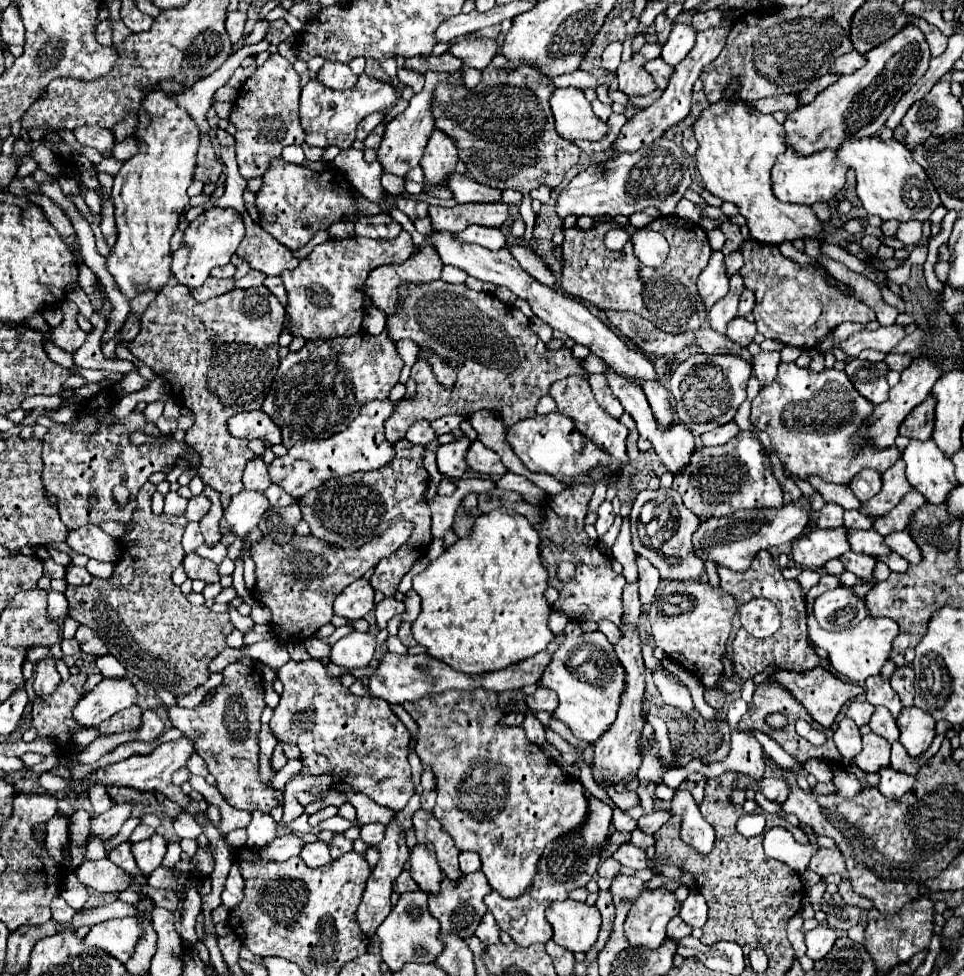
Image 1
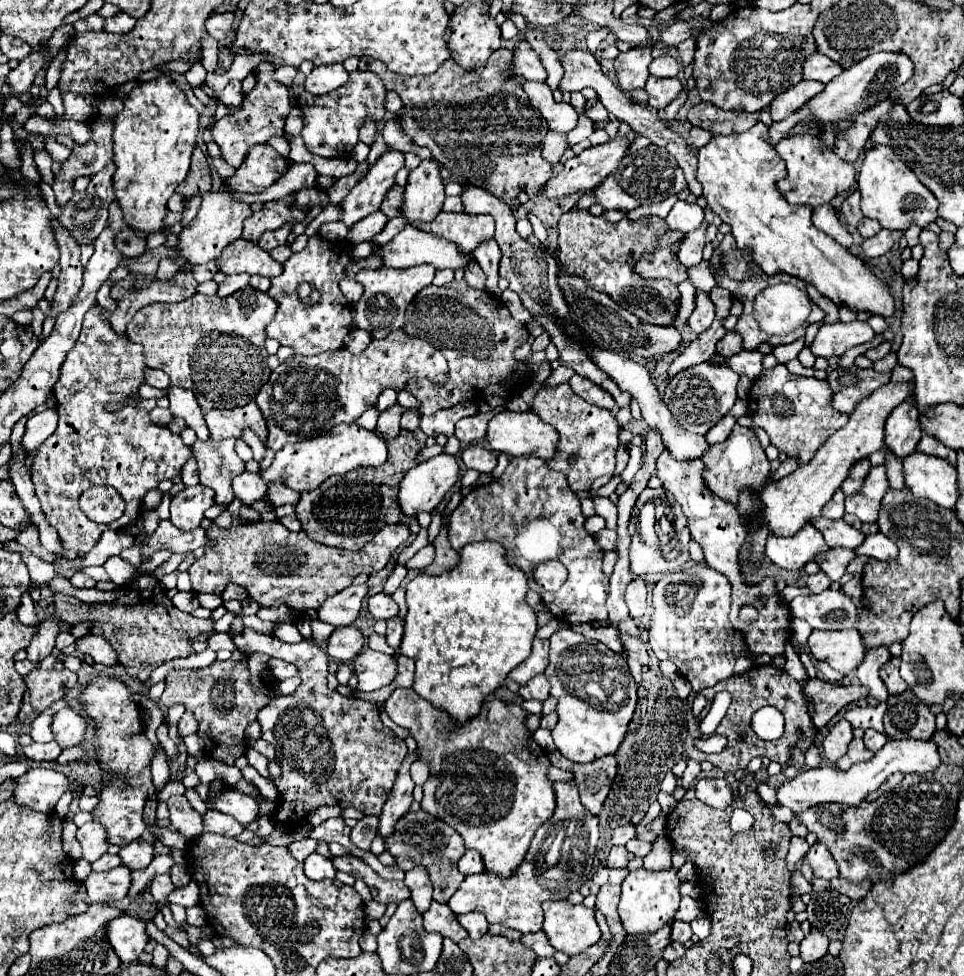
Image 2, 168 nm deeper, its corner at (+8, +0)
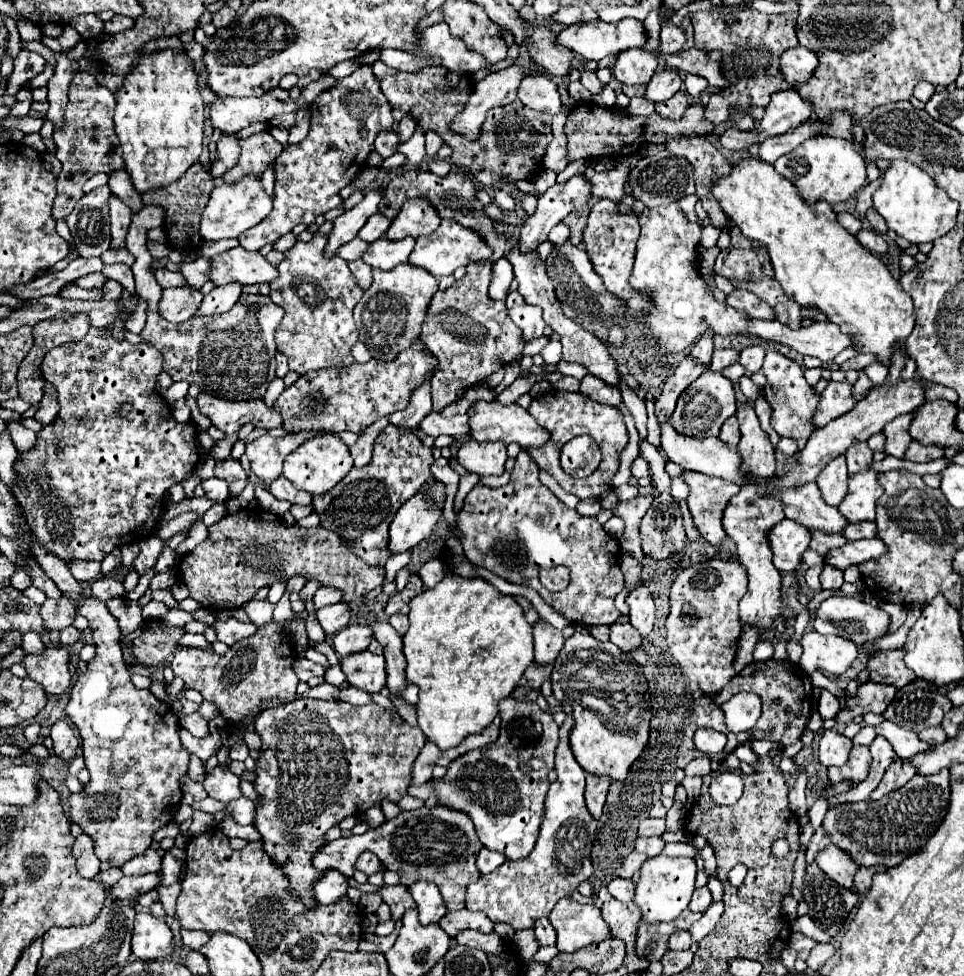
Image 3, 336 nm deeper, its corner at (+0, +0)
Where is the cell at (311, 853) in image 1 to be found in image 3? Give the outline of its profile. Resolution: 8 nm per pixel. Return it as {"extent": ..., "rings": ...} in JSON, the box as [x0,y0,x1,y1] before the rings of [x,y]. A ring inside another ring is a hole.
{"extent":[316,869,348,905],"rings":[[[326,869],[324,881],[316,881],[316,901],[320,905],[332,905],[338,903],[342,897],[346,897],[348,881],[340,871]]]}

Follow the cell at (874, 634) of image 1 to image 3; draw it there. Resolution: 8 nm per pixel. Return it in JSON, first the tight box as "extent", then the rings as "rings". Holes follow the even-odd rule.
{"extent":[800,631,860,675],"rings":[[[818,631],[804,633],[800,645],[800,667],[808,675],[818,669],[830,675],[842,675],[860,653],[860,647],[852,645],[852,641],[836,635],[820,635]]]}

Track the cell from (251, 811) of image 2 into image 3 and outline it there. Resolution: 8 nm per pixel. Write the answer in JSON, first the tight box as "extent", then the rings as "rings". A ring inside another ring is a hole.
{"extent":[202,746,242,803],"rings":[[[222,746],[217,751],[216,756],[220,763],[210,773],[206,773],[206,779],[202,785],[208,793],[208,797],[222,801],[222,803],[228,803],[228,801],[238,799],[242,795],[240,793],[240,779],[234,773],[230,773],[230,769],[226,767],[229,748]]]}

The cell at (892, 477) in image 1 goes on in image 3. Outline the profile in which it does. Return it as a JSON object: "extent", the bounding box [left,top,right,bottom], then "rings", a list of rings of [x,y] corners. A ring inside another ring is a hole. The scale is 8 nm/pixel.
{"extent":[838,469,884,523],"rings":[[[866,469],[848,477],[848,493],[838,505],[838,511],[846,517],[848,523],[874,521],[876,501],[884,493],[876,481],[876,473]]]}

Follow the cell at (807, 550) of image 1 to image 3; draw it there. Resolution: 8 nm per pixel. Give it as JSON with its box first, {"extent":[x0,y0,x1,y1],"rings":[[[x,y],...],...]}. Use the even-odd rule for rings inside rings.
{"extent":[768,519,810,571],"rings":[[[782,519],[768,531],[768,543],[772,549],[772,563],[778,571],[796,571],[802,553],[808,549],[810,531],[796,521]]]}

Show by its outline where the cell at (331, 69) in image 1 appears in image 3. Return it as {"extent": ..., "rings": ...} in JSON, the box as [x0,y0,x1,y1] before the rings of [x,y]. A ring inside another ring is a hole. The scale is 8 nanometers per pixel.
{"extent":[210,77,332,133],"rings":[[[322,77],[320,81],[314,81],[310,83],[306,89],[302,89],[300,97],[298,99],[287,99],[286,101],[280,101],[272,95],[264,95],[264,97],[228,97],[228,99],[216,99],[212,105],[210,105],[210,127],[214,131],[220,131],[220,133],[240,133],[244,127],[256,123],[256,121],[270,121],[274,115],[280,115],[283,113],[294,113],[298,109],[307,109],[314,102],[314,97],[324,91],[324,89],[330,89],[332,85],[332,77]]]}

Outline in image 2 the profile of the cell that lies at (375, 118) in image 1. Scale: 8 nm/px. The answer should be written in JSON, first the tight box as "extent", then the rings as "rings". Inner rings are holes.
{"extent":[360,121,376,145],"rings":[[[366,121],[366,123],[360,127],[360,141],[366,143],[366,145],[372,145],[374,135],[376,135],[376,123],[374,123],[374,121]]]}

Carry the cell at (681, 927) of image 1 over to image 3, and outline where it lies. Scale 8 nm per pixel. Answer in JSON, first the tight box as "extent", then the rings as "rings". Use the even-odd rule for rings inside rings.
{"extent":[668,931,692,951],"rings":[[[676,931],[676,933],[670,937],[670,945],[668,945],[668,949],[678,951],[678,949],[690,949],[690,947],[692,947],[690,933],[686,933],[686,931]]]}

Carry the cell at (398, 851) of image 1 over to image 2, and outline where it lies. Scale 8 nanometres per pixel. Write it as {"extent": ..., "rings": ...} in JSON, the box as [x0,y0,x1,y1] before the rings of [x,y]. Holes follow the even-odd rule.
{"extent":[380,753,418,841],"rings":[[[412,753],[412,755],[406,755],[402,767],[400,767],[400,773],[398,773],[398,779],[396,779],[396,785],[392,787],[392,793],[384,805],[384,811],[380,815],[380,837],[386,841],[392,833],[394,833],[394,827],[398,823],[398,819],[408,813],[410,809],[410,803],[412,803],[412,789],[414,789],[414,781],[410,777],[410,765],[418,759],[418,753]]]}

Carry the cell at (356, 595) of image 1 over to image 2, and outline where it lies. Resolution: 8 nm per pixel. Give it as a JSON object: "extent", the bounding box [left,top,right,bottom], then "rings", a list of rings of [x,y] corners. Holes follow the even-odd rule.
{"extent":[318,585,368,627],"rings":[[[350,585],[344,591],[328,597],[318,609],[318,619],[334,627],[352,625],[362,609],[362,599],[368,593],[366,585]]]}

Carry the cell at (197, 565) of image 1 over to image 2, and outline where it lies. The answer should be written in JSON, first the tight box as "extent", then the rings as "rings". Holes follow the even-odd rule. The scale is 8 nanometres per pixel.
{"extent":[188,521,410,615],"rings":[[[260,521],[230,527],[228,531],[212,525],[208,529],[208,537],[211,545],[204,546],[204,555],[194,559],[188,567],[194,593],[210,591],[221,595],[224,585],[234,581],[244,587],[260,607],[272,607],[276,601],[282,601],[288,605],[292,615],[300,615],[304,609],[316,611],[326,601],[328,587],[348,587],[356,575],[382,569],[392,551],[410,537],[410,529],[406,523],[384,525],[360,551],[326,547],[308,539],[304,531],[288,531],[280,521]]]}

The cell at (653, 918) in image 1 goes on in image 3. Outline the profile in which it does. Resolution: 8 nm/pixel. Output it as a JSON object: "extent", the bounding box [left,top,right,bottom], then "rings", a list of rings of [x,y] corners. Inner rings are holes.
{"extent":[634,853,696,921],"rings":[[[664,853],[650,857],[640,869],[640,881],[636,885],[634,903],[642,911],[644,921],[674,921],[686,907],[694,893],[696,863],[690,857],[668,857]]]}

